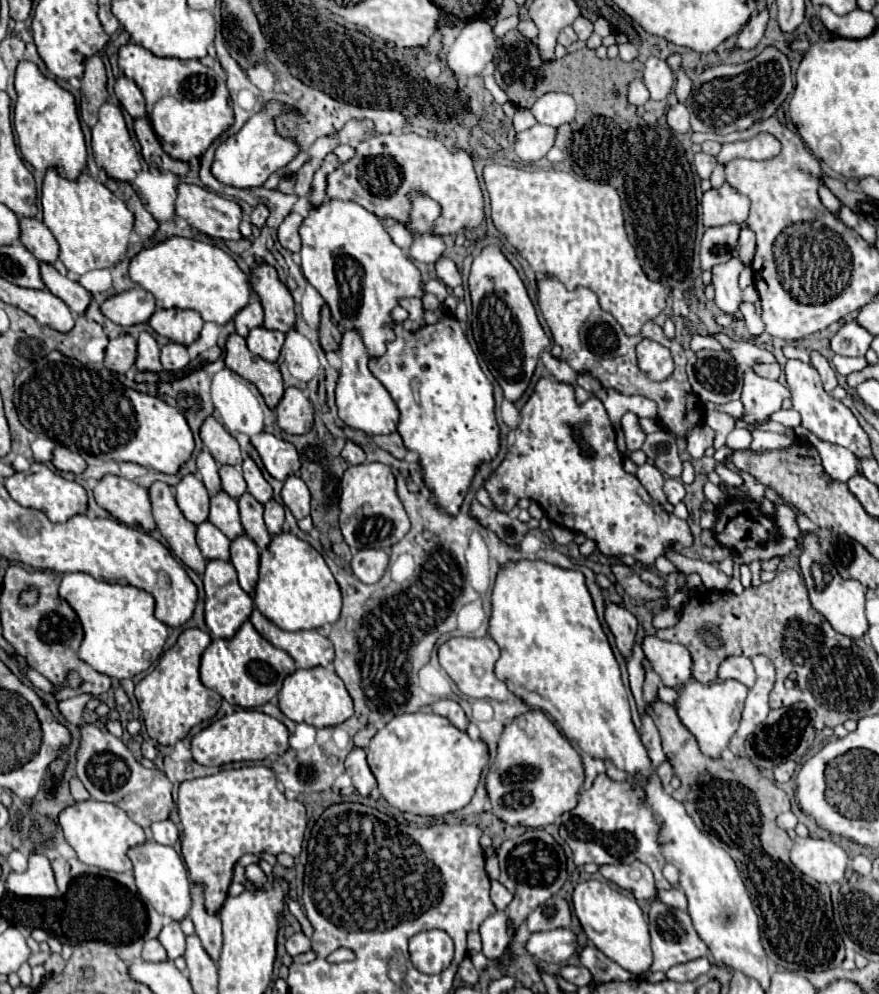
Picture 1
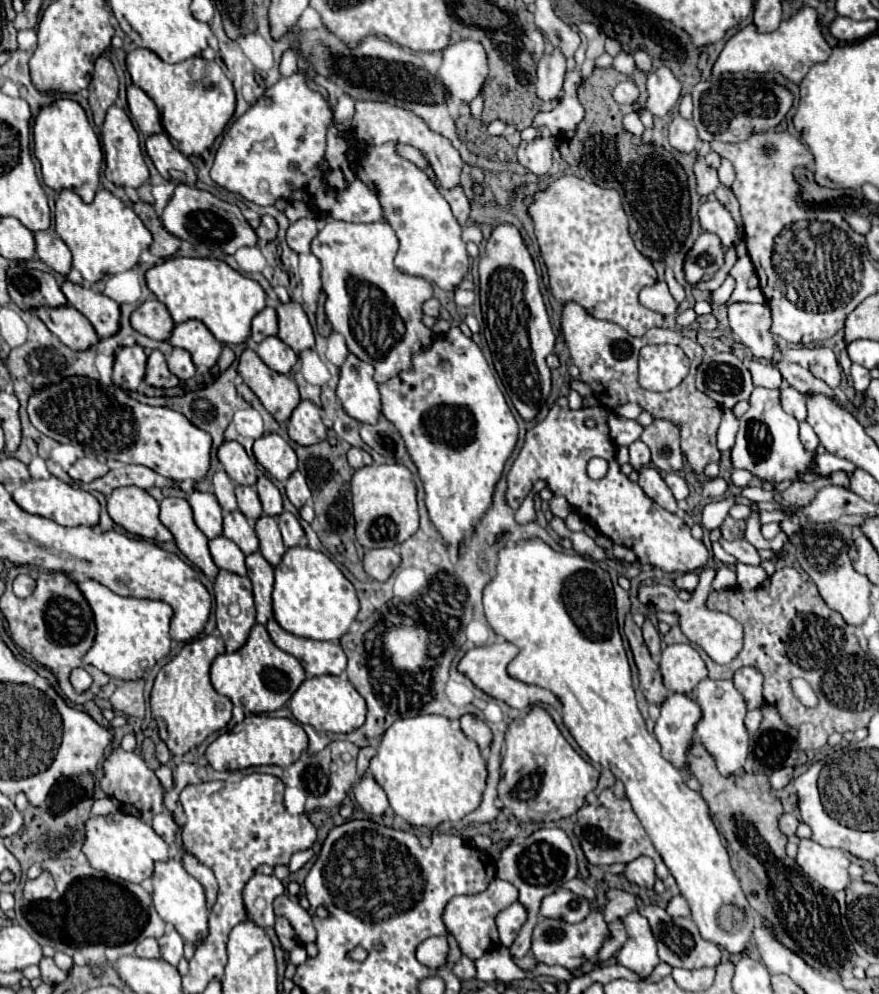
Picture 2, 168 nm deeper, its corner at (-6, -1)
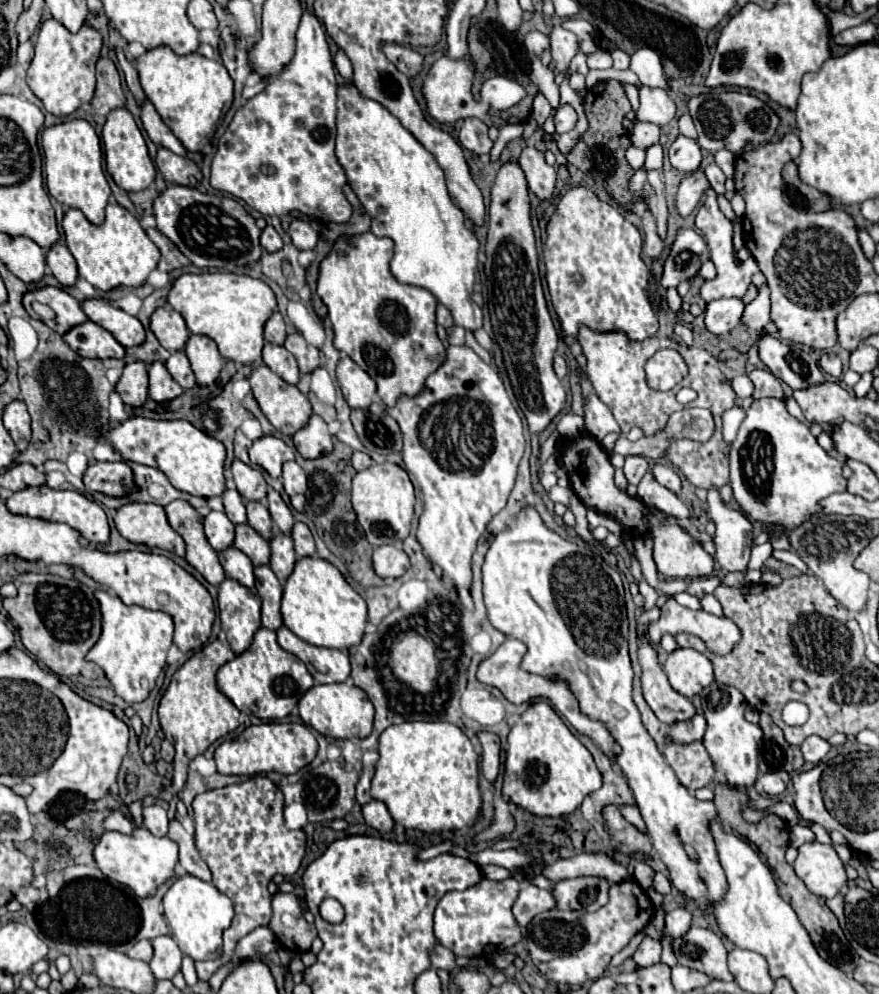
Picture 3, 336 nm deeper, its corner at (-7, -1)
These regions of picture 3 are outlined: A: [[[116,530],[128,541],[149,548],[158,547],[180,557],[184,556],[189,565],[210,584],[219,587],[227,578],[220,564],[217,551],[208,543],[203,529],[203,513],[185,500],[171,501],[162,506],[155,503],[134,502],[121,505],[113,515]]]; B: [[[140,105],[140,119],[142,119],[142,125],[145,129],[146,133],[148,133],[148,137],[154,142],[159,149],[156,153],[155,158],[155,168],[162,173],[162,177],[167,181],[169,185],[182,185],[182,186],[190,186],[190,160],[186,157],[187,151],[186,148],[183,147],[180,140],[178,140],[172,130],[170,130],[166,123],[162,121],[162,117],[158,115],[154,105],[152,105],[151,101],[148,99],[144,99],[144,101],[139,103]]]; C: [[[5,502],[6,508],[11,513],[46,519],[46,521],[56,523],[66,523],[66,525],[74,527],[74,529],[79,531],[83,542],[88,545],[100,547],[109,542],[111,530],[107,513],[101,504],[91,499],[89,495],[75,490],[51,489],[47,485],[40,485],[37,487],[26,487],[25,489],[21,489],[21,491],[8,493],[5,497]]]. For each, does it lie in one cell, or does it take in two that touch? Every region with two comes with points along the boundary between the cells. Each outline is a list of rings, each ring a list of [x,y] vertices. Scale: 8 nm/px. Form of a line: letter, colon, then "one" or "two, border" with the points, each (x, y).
A: two, border (164, 506), (167, 522), (183, 540), (184, 556)
B: two, border (159, 147), (164, 146), (177, 154), (185, 156)
C: one

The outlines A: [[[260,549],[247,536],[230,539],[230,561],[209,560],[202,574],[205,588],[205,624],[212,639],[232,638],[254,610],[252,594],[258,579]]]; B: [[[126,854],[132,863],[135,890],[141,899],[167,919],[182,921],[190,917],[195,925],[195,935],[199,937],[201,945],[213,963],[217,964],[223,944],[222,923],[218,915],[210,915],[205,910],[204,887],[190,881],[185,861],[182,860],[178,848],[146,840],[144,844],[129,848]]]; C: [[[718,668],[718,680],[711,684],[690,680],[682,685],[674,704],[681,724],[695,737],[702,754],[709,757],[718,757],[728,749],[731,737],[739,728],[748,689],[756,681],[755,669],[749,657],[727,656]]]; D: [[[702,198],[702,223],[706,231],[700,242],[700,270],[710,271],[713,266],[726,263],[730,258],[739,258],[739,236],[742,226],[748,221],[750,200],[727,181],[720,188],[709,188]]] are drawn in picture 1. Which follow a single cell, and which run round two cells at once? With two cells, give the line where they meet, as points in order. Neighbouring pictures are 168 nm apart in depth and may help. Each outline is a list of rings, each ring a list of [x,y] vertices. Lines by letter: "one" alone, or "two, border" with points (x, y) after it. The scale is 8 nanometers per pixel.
A: two, border (230, 560), (237, 574), (238, 583), (251, 595)
B: two, border (191, 882), (189, 884), (191, 904), (187, 912), (188, 916)
C: two, border (718, 680), (737, 679), (747, 689)
D: two, border (741, 227), (736, 222), (730, 222), (706, 228)

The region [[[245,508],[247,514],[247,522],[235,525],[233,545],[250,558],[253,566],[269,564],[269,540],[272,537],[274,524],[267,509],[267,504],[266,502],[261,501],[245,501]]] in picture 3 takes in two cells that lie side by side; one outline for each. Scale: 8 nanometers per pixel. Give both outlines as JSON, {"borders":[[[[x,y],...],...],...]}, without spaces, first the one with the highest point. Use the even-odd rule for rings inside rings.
{"borders":[[[[245,501],[245,508],[248,524],[258,531],[264,539],[270,540],[274,524],[267,509],[266,502]]],[[[248,522],[235,525],[233,545],[250,558],[253,566],[269,564],[269,540],[264,539]]]]}

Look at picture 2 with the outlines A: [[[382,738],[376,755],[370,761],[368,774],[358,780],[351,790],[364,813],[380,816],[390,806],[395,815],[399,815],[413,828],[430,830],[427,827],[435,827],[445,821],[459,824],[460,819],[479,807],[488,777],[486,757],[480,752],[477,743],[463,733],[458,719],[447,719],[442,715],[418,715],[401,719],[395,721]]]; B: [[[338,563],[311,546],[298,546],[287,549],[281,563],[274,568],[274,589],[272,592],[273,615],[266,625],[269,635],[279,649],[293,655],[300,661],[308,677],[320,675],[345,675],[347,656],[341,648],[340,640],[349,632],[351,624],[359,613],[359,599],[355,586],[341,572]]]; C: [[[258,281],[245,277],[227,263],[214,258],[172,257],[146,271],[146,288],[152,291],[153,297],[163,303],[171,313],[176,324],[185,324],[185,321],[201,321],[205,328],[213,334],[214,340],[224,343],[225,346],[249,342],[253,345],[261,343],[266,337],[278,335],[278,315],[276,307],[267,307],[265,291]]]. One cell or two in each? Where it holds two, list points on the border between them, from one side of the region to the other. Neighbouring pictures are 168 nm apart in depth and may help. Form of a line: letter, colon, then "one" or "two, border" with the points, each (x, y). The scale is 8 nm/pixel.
A: two, border (368, 774), (382, 789), (389, 805)
B: two, border (274, 618), (288, 632), (298, 636), (315, 640), (338, 641)
C: two, border (266, 306), (251, 320), (250, 337)

